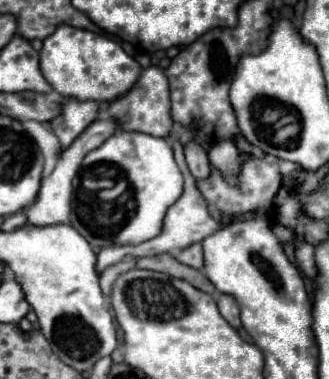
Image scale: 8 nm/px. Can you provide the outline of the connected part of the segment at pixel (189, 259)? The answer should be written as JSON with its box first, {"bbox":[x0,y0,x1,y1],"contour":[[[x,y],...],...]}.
{"bbox":[178,243,204,269],"contour":[[[196,243],[192,247],[186,247],[178,253],[178,261],[188,265],[188,267],[194,267],[194,269],[202,269],[204,267],[204,253],[202,253],[202,245]]]}

